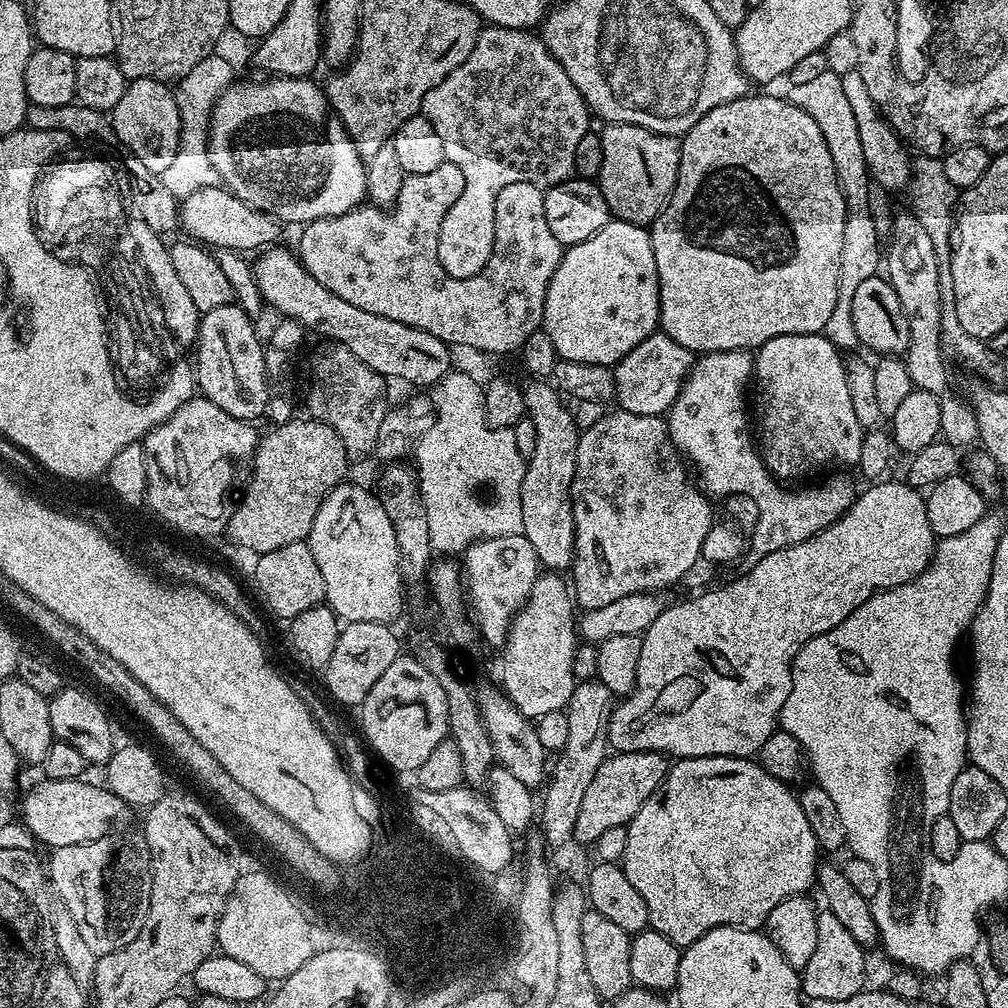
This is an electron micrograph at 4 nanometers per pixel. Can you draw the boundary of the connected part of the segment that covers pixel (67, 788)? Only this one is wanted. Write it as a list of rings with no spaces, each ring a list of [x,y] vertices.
[[[41,779],[37,788],[32,788],[24,796],[23,825],[34,835],[42,845],[49,844],[49,849],[55,850],[62,846],[74,846],[94,842],[98,838],[109,835],[117,827],[119,820],[124,820],[130,813],[130,805],[122,802],[122,798],[110,791],[107,786],[94,788],[81,779],[78,780],[46,780]]]

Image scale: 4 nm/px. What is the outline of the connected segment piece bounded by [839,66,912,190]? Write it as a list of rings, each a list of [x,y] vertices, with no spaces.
[[[854,66],[842,70],[839,75],[842,82],[843,93],[852,109],[858,136],[864,153],[864,160],[867,164],[868,173],[875,185],[880,184],[890,190],[894,188],[902,189],[909,183],[911,178],[912,160],[908,158],[907,147],[897,133],[889,126],[888,121],[880,114],[879,108],[866,87],[866,82],[862,79],[862,74]]]

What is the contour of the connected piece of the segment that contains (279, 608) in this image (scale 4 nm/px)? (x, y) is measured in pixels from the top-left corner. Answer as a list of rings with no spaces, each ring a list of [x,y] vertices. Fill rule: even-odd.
[[[303,540],[290,546],[282,546],[282,550],[270,550],[259,553],[258,566],[254,575],[256,588],[264,595],[264,604],[283,622],[290,622],[302,610],[319,608],[325,603],[322,570],[318,570],[318,562],[314,562],[314,554],[310,554],[310,546]]]

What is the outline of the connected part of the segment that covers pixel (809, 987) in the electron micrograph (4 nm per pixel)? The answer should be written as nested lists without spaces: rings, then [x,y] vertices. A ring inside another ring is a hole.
[[[827,910],[817,911],[818,942],[810,962],[802,970],[802,992],[808,1000],[841,1000],[865,991],[864,956],[865,949],[854,942],[854,937]]]

